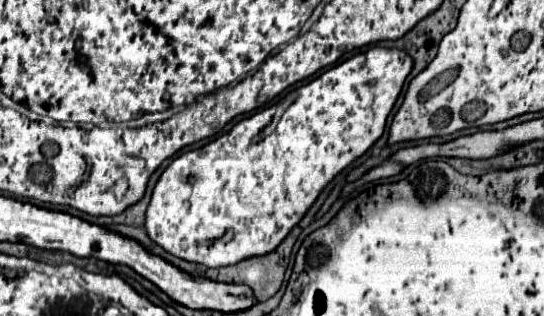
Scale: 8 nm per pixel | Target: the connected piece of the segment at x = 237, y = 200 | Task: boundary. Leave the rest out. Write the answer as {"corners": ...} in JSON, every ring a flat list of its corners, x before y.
{"corners":[[370,48,300,86,296,90,296,100,282,112,270,130,266,128,274,118,274,108,256,112,206,146,180,154,162,172,152,192,146,210,148,236,170,254,210,268,236,264,244,258,272,252,300,222,320,190,382,136,386,118,410,70,412,58,406,52]]}

